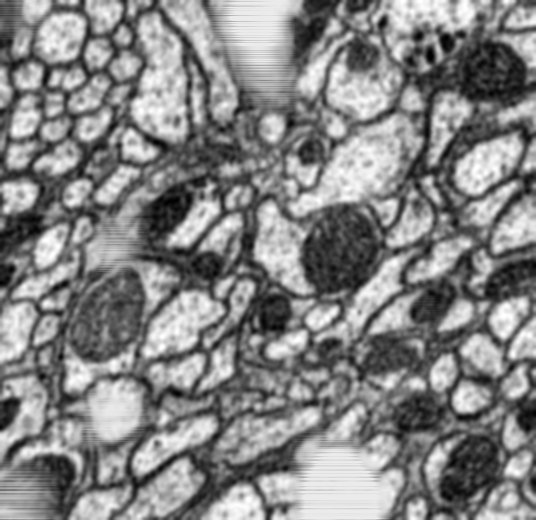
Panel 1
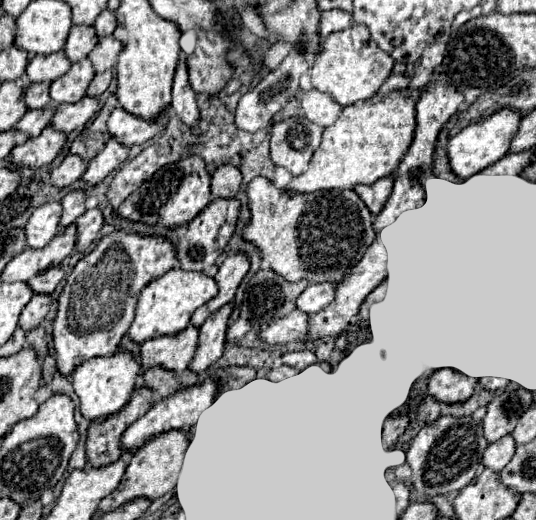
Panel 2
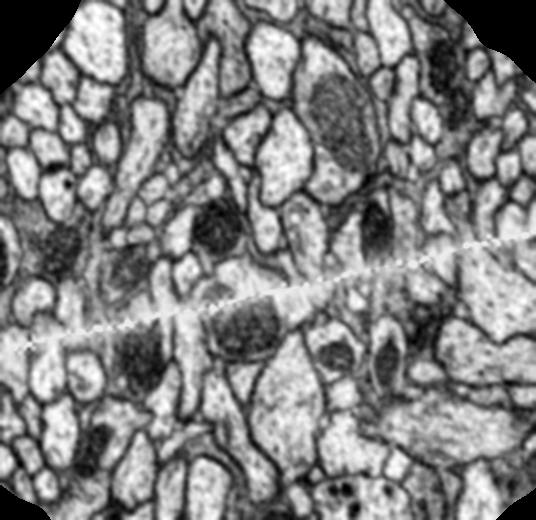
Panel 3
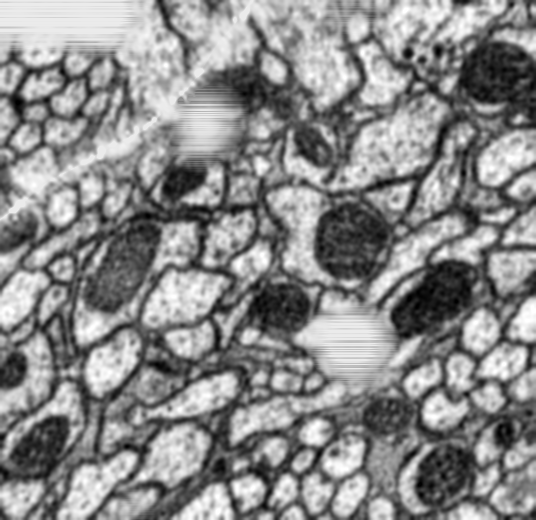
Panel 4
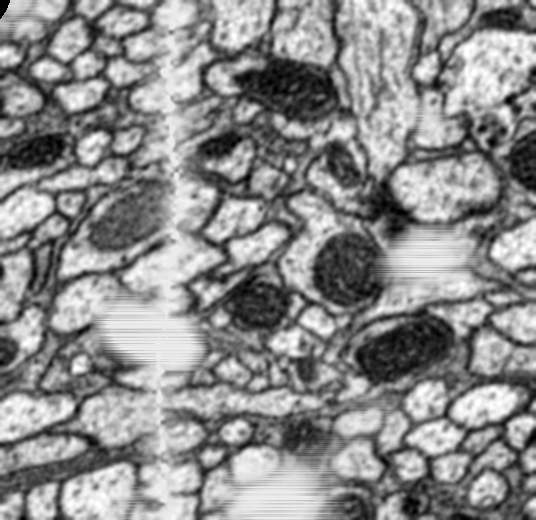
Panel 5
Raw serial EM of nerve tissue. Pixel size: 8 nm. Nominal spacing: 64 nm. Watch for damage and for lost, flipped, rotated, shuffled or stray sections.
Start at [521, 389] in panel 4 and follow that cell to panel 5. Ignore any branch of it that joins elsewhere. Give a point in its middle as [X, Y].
[449, 470]

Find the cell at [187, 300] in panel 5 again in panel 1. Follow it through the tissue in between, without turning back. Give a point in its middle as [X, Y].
[181, 374]

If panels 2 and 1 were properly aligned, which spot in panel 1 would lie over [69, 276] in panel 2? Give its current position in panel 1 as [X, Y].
[83, 290]

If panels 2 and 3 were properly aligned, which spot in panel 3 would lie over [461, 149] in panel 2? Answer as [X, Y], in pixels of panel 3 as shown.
[217, 468]

